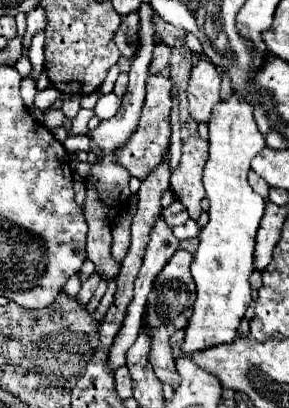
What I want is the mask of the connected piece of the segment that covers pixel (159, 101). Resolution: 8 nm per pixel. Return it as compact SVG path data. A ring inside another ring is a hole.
M150 76L146 80L146 100L142 108L142 116L138 122L138 128L130 134L128 142L116 150L116 162L124 166L132 176L144 178L148 172L160 162L160 156L168 152L170 144L170 108L172 108L172 98L170 98L170 78L168 76Z

